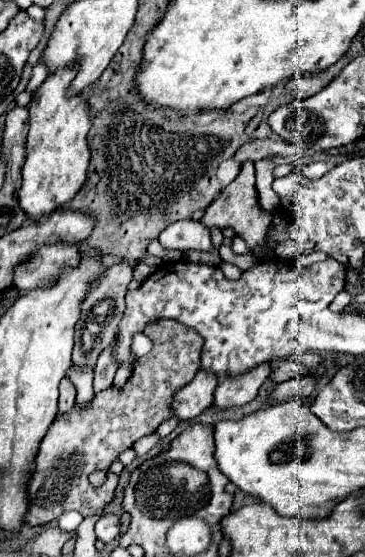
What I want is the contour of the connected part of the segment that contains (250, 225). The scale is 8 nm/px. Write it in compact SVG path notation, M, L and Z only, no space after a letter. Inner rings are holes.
M243 162L243 168L241 168L241 174L221 190L219 198L213 200L213 204L205 210L205 216L201 218L203 224L207 224L209 228L213 226L219 226L219 228L227 228L231 226L235 230L235 234L239 238L243 238L249 246L249 250L261 246L265 248L265 236L267 236L267 230L273 222L273 214L269 212L263 212L263 208L259 208L259 202L257 202L257 192L255 192L255 168L253 168L253 162Z

